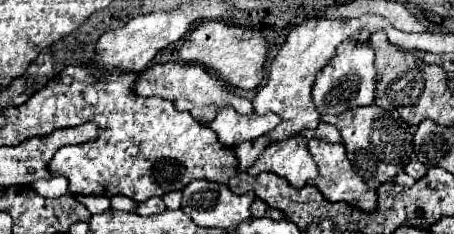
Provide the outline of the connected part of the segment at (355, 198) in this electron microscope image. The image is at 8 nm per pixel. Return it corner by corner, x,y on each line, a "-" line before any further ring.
311,139
309,141
309,153
313,157
313,161
319,167
319,175
317,179
311,181
311,185
315,185
329,201
343,201
349,205
355,205
361,211
373,211
377,205
377,189
367,189
365,181
359,177
359,173
355,173
355,169
351,167
347,155
345,155
345,145
341,141
337,143
329,143
323,139

